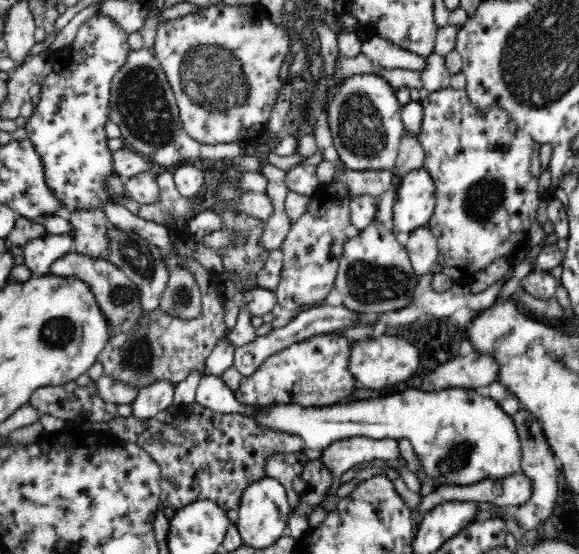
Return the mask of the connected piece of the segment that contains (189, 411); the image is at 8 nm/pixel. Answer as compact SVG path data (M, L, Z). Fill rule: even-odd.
M196 401L176 410L170 424L119 415L107 424L109 432L141 446L160 465L160 506L175 511L202 499L219 504L226 512L238 509L244 490L268 477L265 464L270 457L303 450L302 440L290 433L260 431L250 415L214 412Z

